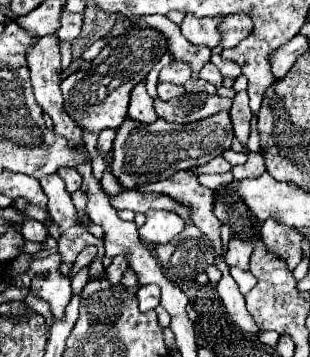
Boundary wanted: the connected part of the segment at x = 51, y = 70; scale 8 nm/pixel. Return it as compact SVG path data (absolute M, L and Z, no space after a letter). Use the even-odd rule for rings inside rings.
M45 35L41 39L37 39L35 45L27 47L27 63L29 63L29 71L31 71L31 83L35 89L35 99L37 103L43 107L43 113L47 113L53 121L53 133L65 137L73 149L81 149L83 143L83 131L79 129L79 125L65 113L63 109L63 97L59 91L59 83L61 83L61 53L59 53L59 39L55 35Z

